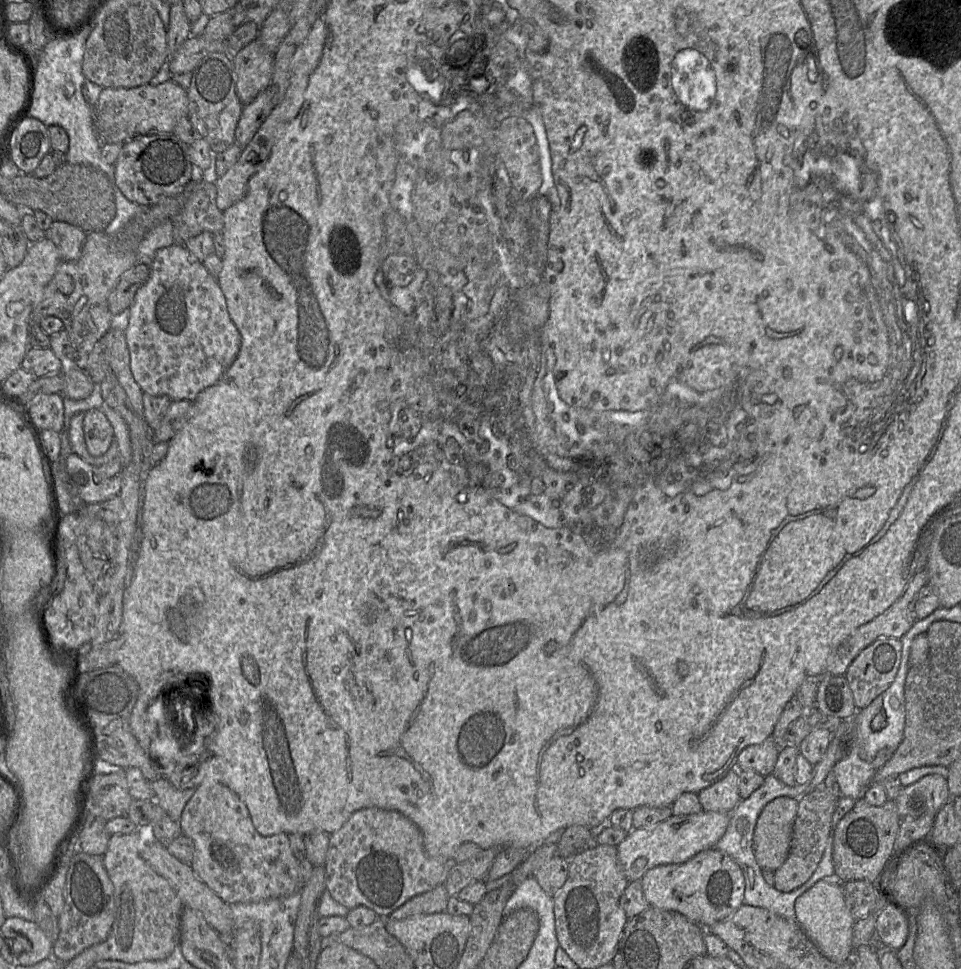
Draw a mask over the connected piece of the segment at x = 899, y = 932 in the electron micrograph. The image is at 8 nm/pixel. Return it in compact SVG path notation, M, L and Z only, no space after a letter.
M891 901L886 903L875 923L875 930L885 946L899 950L905 944L908 934L907 919L902 908Z

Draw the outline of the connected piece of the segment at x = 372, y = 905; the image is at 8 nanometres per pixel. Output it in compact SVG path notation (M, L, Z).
M368 807L352 813L340 829L330 834L325 862L325 886L332 898L349 910L365 906L379 918L389 918L412 897L444 884L454 864L454 860L429 857L423 846L420 829L400 812Z

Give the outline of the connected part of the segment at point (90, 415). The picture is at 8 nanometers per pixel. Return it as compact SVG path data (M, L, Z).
M99 409L85 412L83 432L87 451L93 457L104 455L114 440L113 426Z

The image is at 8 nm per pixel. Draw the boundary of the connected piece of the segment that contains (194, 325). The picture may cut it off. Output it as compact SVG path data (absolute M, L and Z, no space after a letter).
M174 243L157 250L150 268L149 279L138 289L128 310L128 324L124 331L131 371L146 394L166 395L172 401L193 402L200 392L213 386L232 365L239 353L241 336L229 316L226 298L218 282L183 245Z

